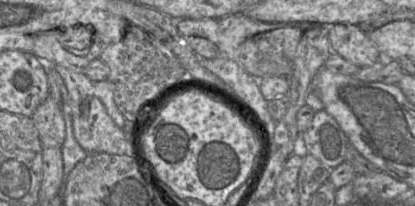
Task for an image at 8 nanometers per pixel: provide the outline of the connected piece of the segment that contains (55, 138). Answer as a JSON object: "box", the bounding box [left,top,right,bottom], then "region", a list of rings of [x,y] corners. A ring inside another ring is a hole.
{"box":[30,97,66,147],"region":[[[52,97],[45,99],[30,117],[44,146],[62,147],[66,125],[60,105]]]}

